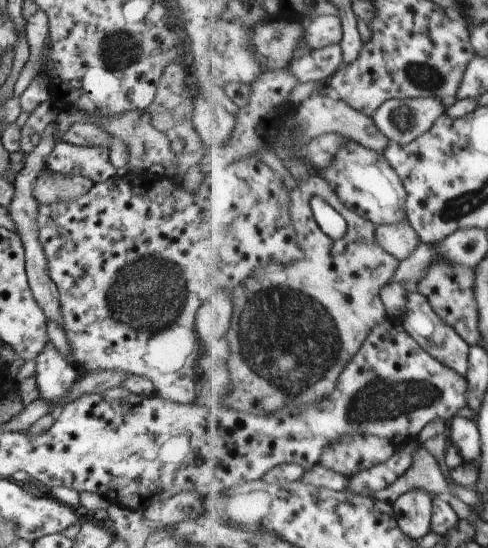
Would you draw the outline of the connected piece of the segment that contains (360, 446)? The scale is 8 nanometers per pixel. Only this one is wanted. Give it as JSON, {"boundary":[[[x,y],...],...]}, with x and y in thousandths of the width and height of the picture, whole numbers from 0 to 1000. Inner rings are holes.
{"boundary":[[[732,788],[666,821],[656,845],[717,872],[789,845],[807,828],[809,812],[799,801],[760,794],[748,797],[748,792]]]}

